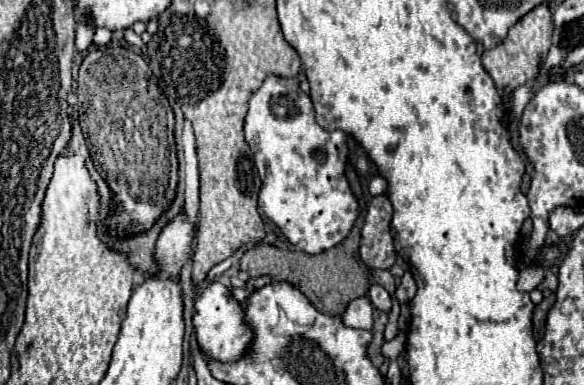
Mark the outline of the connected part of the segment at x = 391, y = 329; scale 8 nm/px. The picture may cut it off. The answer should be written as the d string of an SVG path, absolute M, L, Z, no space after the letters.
M394 299L394 307L392 307L390 315L388 315L390 319L388 319L388 325L386 325L386 331L384 331L384 339L386 341L396 337L396 333L398 333L398 313L400 313L400 307L398 307L398 301Z

